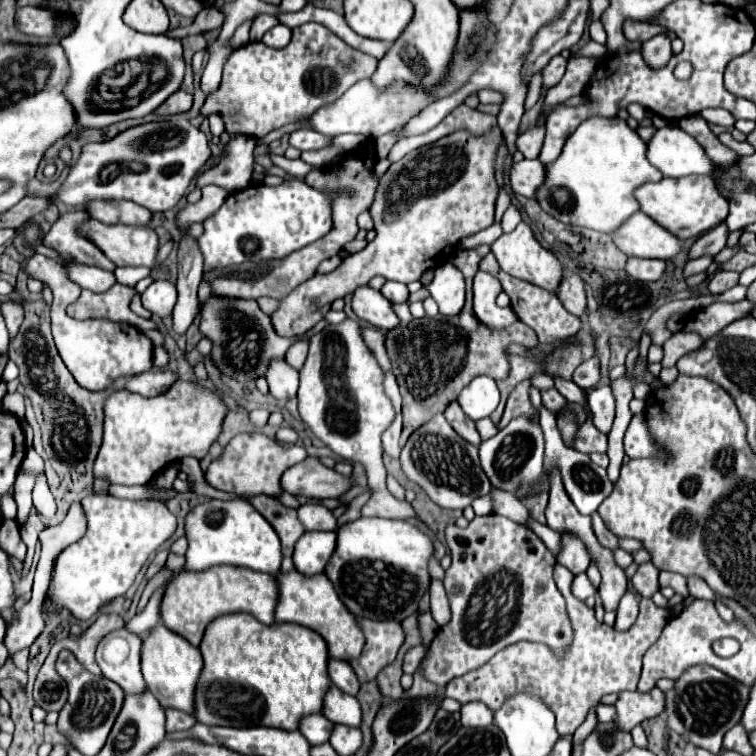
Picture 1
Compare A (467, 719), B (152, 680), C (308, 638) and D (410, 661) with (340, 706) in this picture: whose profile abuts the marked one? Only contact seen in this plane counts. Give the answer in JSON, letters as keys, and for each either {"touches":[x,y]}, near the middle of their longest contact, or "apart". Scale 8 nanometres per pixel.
{"A":"apart","B":"apart","C":{"touches":[323,697]},"D":"apart"}

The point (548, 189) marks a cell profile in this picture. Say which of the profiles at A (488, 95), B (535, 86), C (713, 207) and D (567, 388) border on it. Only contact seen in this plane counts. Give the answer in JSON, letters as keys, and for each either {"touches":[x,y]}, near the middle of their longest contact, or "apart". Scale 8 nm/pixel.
{"A":"apart","B":"apart","C":{"touches":[641,185]},"D":"apart"}

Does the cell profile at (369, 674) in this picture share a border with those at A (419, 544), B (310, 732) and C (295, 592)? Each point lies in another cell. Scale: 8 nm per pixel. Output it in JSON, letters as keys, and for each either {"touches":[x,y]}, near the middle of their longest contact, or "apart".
{"A":{"touches":[378,619]},"B":"apart","C":{"touches":[363,636]}}

